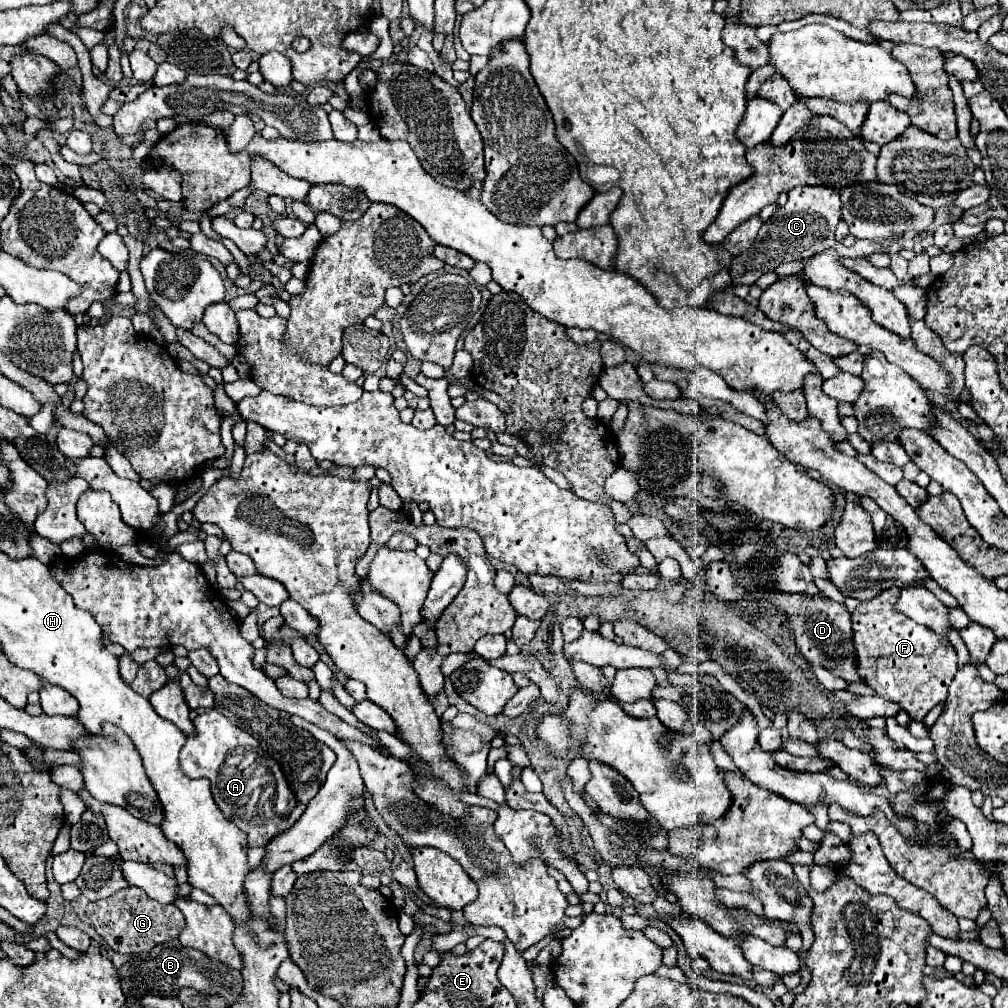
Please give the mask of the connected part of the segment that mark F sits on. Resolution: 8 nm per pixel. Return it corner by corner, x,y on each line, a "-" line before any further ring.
889,587
885,593
879,593
877,599
861,603
851,613
857,663
861,677
865,677
865,683
871,685
879,697
901,705
911,719
921,721
935,705
945,701
957,671
957,653
947,641
929,633
925,625
917,625
895,609
899,593
901,589

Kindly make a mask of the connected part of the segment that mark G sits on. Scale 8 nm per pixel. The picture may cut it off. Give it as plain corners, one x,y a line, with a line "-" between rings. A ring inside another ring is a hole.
125,887
107,899
89,903
85,915
89,917
95,931
117,953
147,953
155,945
177,939
181,929
185,927
185,919
177,907
173,909
173,905
161,905
153,901
139,887

